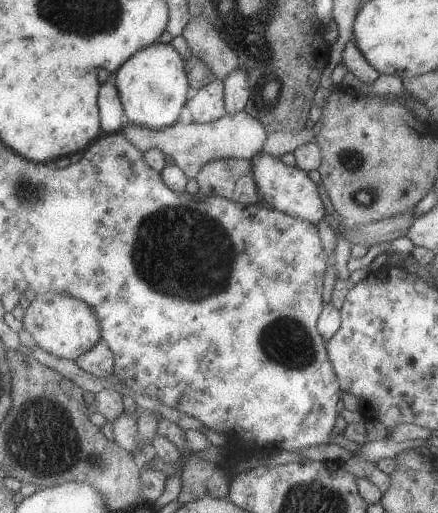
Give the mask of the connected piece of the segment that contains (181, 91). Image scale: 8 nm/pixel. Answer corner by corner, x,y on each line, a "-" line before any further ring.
154,41
126,59
114,72
114,82
127,122
149,129
170,126
184,106
189,84
183,58
170,43

